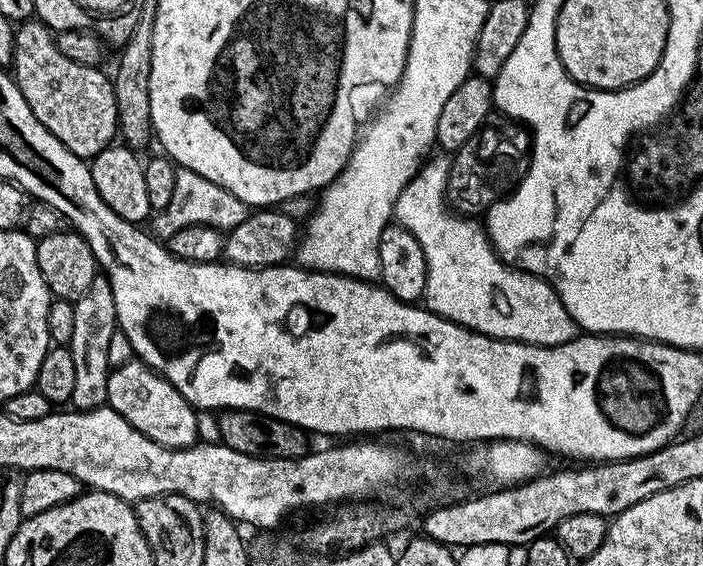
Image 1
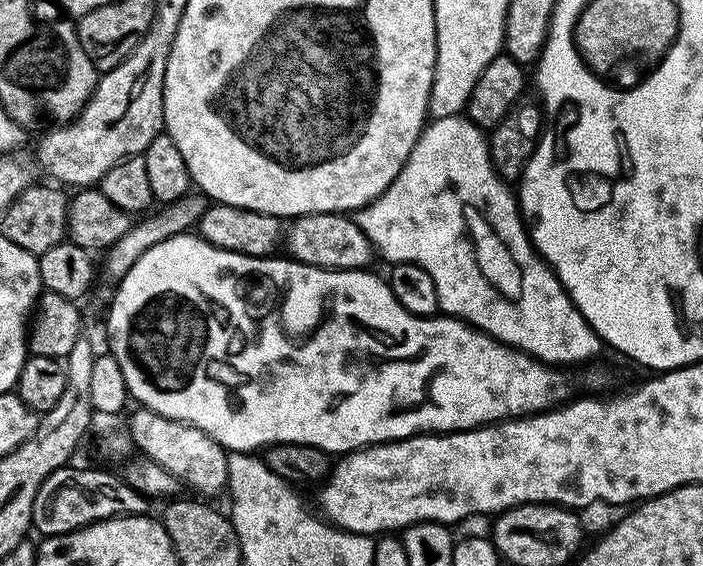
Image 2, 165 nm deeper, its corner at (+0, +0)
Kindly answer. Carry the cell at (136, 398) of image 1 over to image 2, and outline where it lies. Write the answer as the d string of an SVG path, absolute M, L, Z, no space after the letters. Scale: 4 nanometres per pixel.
M137 407L136 413L128 420L127 431L137 449L141 448L143 455L152 460L162 470L174 474L181 485L189 484L193 493L204 498L223 493L228 486L228 452L214 438L210 438L202 430L182 423L181 420L171 420L165 416L154 414L154 410Z

